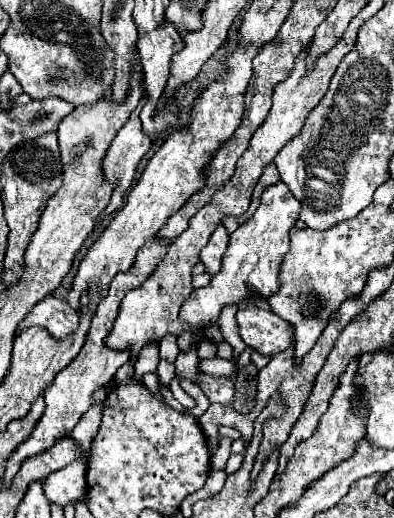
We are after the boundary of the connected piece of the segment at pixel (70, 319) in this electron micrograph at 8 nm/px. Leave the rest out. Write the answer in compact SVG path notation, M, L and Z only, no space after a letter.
M47 296L27 314L17 328L17 334L29 327L45 328L55 340L65 340L79 328L79 314L67 306L65 300Z

